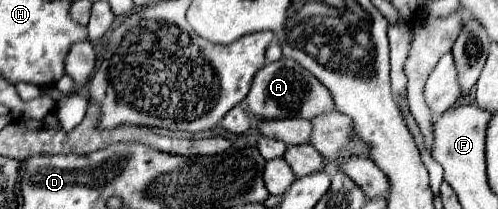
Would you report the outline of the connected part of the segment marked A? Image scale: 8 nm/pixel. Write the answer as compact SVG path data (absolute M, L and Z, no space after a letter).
M290 58L268 62L252 80L252 88L246 96L246 110L256 120L284 120L284 118L306 118L326 114L334 110L334 98L330 90L318 82L306 68Z

